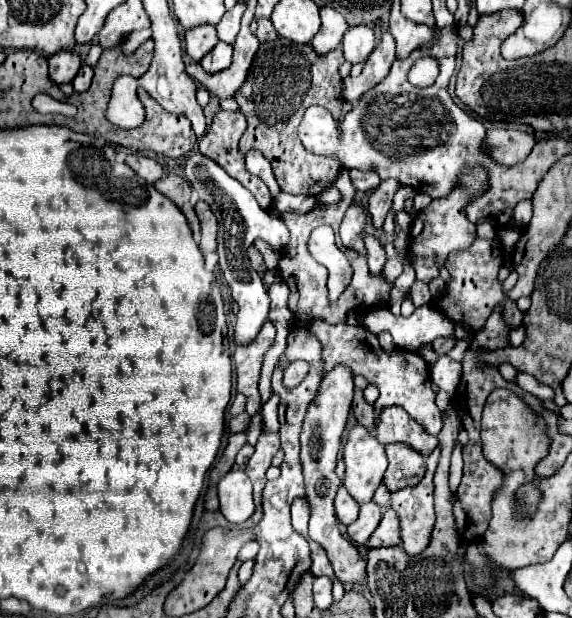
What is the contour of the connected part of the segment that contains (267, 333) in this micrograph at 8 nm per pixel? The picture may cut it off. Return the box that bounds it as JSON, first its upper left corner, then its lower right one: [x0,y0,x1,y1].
[234,321,276,415]

